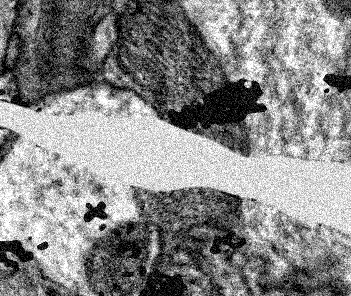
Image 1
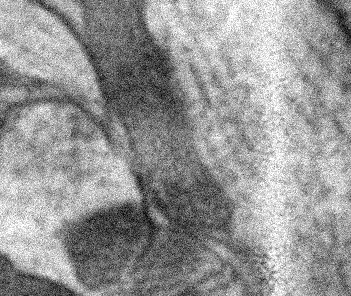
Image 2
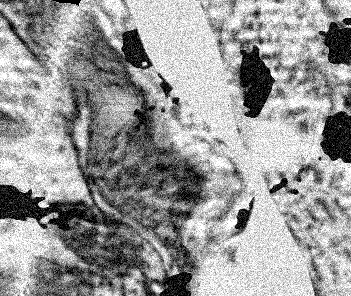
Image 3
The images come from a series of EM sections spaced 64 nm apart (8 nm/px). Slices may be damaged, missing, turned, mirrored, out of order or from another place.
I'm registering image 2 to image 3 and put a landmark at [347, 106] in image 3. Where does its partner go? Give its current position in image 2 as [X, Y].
[330, 140]

